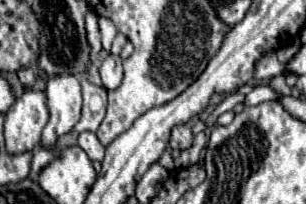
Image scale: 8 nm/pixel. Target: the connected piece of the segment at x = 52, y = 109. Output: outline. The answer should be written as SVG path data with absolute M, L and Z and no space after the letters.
M51 75L45 87L49 121L43 129L43 147L53 147L57 137L69 133L81 117L81 83L75 75Z

